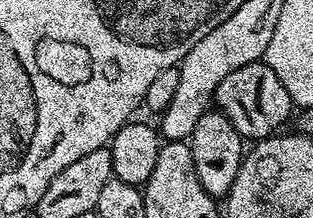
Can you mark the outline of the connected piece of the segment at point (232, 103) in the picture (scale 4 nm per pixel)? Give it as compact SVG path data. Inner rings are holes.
M265 60L253 61L232 75L224 75L216 87L212 98L217 112L223 113L236 127L236 131L251 142L261 141L263 137L277 134L282 124L295 112L294 100L284 91L284 83L276 79L276 71L266 65Z

